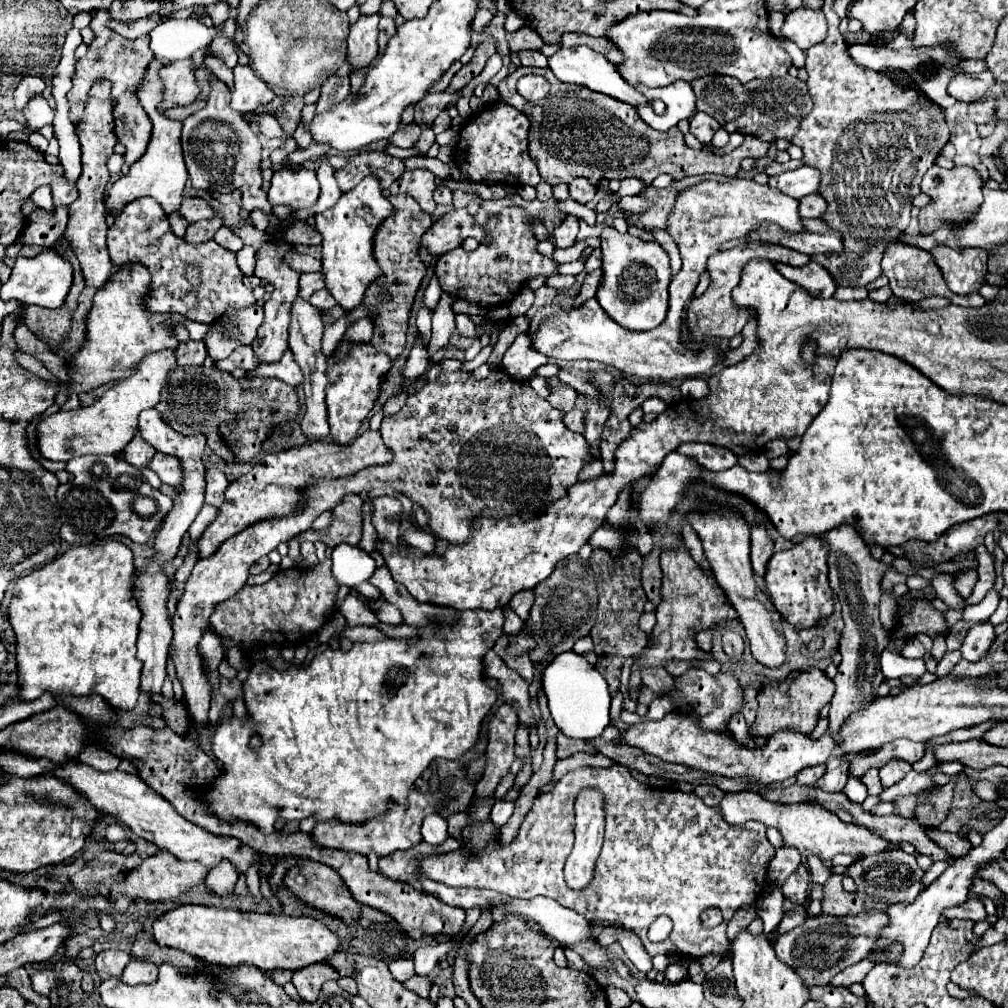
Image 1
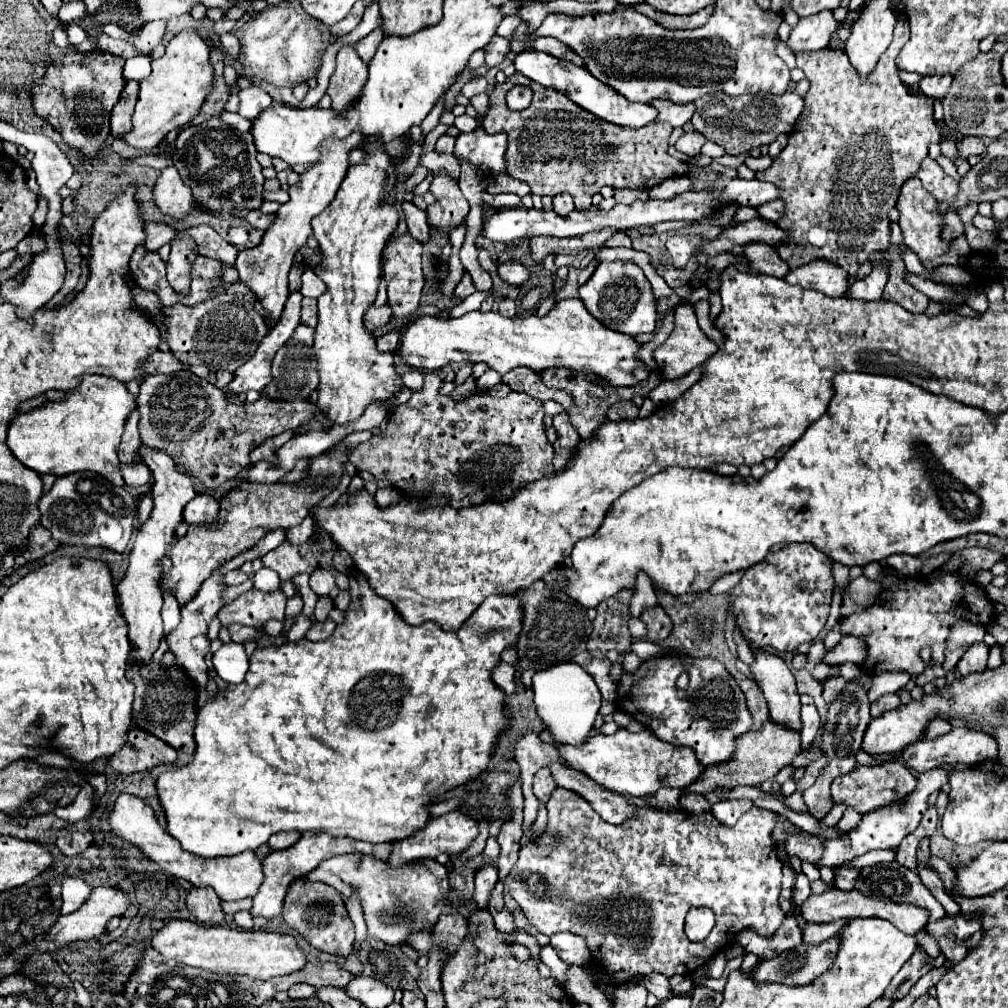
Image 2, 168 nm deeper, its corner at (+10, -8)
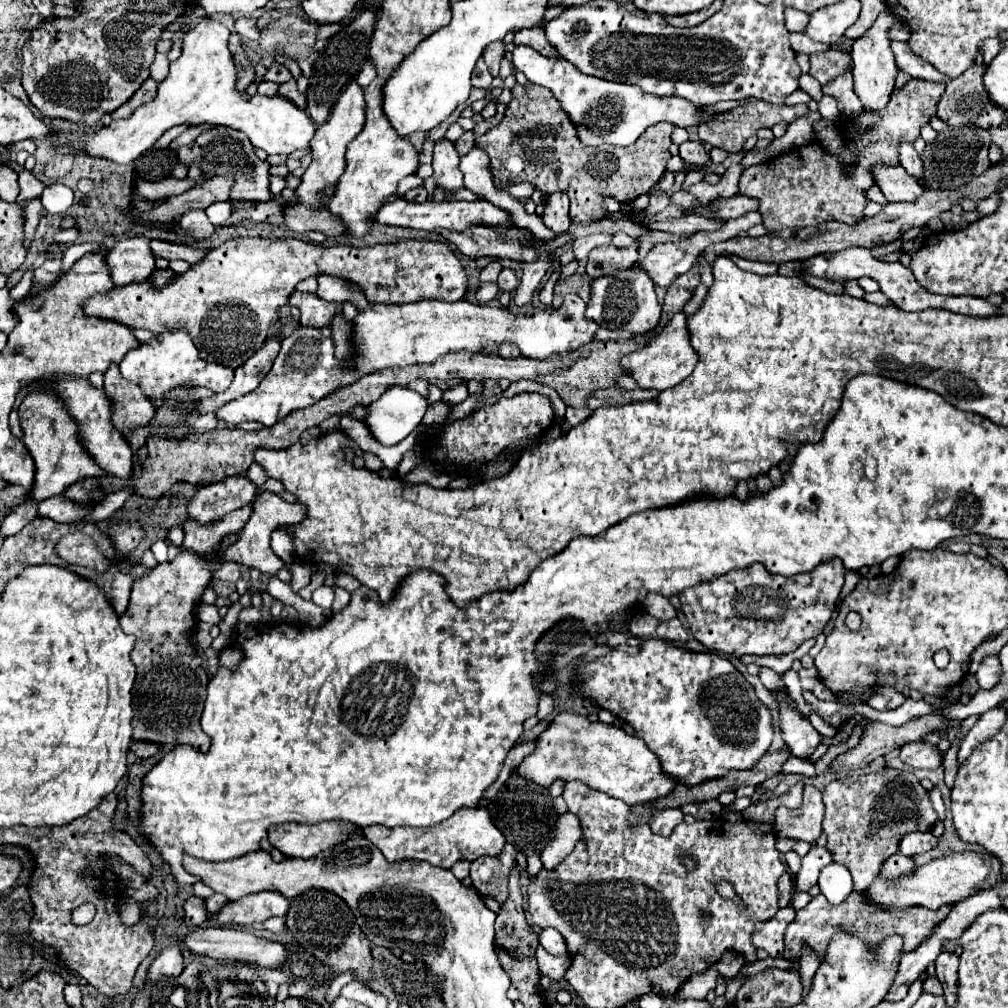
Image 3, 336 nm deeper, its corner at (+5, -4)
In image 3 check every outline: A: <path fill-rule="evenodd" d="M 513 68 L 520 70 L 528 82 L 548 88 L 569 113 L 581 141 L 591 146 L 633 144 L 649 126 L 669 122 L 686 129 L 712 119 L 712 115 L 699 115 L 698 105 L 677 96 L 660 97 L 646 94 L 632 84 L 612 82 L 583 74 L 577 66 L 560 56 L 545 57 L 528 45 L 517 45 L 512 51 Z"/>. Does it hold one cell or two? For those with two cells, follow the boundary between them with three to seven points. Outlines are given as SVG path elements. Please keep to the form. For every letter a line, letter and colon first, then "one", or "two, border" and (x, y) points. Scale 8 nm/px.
A: one

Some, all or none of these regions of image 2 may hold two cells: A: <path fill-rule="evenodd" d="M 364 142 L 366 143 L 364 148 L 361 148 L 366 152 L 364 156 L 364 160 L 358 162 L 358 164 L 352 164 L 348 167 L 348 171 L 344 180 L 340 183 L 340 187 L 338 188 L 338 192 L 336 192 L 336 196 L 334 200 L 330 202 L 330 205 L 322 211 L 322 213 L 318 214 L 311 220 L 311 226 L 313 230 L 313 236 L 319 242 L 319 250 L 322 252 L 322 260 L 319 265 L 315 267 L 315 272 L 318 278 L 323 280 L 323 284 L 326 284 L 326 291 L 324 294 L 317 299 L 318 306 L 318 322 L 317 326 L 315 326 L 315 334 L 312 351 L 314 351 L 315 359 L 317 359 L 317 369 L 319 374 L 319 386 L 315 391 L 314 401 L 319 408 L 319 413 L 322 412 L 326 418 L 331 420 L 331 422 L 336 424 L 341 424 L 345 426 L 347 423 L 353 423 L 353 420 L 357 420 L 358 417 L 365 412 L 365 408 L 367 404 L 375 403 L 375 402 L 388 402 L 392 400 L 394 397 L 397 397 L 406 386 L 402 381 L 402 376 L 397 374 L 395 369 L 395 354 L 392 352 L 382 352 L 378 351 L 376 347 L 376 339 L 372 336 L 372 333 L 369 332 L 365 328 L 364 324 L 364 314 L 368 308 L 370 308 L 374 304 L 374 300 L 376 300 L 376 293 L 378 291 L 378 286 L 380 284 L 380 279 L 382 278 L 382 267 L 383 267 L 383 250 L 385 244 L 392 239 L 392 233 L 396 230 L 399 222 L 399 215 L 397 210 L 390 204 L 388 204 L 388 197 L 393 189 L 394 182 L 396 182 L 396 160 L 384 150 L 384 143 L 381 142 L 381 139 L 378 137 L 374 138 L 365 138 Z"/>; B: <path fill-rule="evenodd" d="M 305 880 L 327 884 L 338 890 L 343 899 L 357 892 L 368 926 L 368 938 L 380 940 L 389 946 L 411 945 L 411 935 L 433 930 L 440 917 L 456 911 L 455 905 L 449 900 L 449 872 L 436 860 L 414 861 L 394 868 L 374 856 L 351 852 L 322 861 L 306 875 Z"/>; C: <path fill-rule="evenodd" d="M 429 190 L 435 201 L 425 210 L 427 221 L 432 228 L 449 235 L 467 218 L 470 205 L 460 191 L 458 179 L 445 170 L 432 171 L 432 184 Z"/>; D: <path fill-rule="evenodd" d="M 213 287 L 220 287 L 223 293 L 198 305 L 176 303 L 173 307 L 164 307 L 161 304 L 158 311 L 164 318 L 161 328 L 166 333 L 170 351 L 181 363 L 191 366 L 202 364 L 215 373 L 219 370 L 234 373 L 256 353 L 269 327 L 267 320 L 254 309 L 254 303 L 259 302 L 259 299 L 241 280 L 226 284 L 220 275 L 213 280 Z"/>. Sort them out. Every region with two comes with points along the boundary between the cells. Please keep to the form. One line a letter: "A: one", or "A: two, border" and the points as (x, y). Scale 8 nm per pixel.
A: one
B: one
C: one
D: one

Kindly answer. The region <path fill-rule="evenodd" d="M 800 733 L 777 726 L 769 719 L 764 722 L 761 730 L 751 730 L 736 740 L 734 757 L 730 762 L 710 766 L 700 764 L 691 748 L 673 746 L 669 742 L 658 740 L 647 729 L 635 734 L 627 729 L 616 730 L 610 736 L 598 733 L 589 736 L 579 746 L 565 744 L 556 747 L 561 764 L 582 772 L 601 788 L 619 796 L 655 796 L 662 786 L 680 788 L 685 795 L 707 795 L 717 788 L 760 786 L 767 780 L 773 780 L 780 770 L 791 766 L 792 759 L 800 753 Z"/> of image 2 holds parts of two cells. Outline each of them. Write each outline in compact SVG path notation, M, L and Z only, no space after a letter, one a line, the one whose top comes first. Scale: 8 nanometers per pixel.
M772 719L764 722L761 730L747 732L736 740L734 757L730 762L705 766L702 775L693 784L683 788L682 793L707 795L717 788L735 788L735 786L760 786L773 778L786 766L791 766L792 759L801 751L801 732L777 726Z
M627 729L616 730L610 736L598 733L589 736L585 743L579 746L565 744L556 747L561 764L582 772L601 788L619 796L655 796L662 786L683 790L702 775L705 767L695 758L691 748L673 746L669 742L658 740L647 729L635 734Z

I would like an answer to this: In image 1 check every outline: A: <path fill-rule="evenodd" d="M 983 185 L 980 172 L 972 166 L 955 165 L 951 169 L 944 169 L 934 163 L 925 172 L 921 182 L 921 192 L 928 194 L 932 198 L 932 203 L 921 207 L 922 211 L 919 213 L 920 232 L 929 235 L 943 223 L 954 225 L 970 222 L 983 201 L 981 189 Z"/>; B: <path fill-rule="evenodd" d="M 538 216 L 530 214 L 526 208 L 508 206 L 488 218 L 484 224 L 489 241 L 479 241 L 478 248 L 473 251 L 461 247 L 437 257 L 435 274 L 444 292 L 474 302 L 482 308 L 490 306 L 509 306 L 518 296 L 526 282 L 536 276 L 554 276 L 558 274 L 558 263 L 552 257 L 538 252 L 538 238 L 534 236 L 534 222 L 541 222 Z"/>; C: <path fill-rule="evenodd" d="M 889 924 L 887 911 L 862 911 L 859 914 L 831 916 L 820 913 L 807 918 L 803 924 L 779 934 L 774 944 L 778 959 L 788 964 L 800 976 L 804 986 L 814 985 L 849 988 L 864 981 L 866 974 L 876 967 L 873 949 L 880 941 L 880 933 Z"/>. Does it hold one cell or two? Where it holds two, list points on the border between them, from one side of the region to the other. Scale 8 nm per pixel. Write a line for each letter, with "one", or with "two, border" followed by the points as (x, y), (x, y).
A: one
B: one
C: two, border (871, 954), (838, 971), (828, 981), (829, 984)

